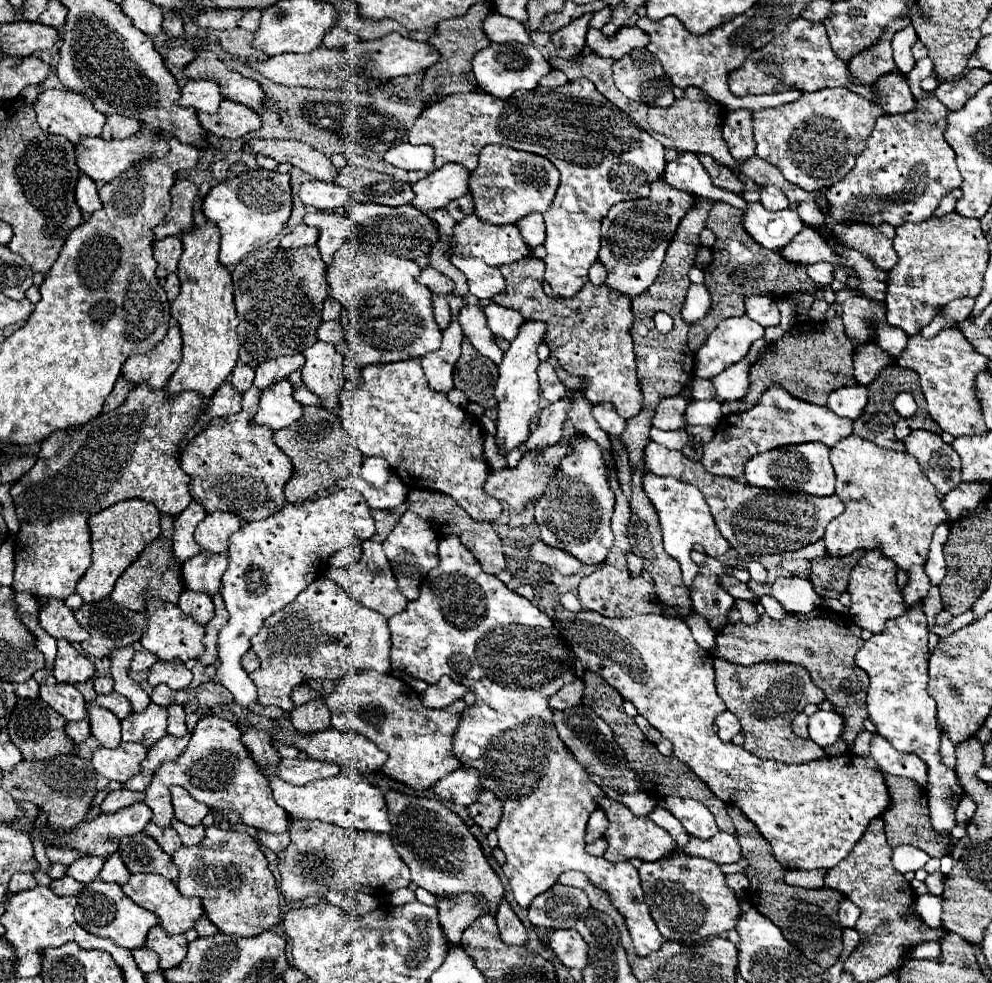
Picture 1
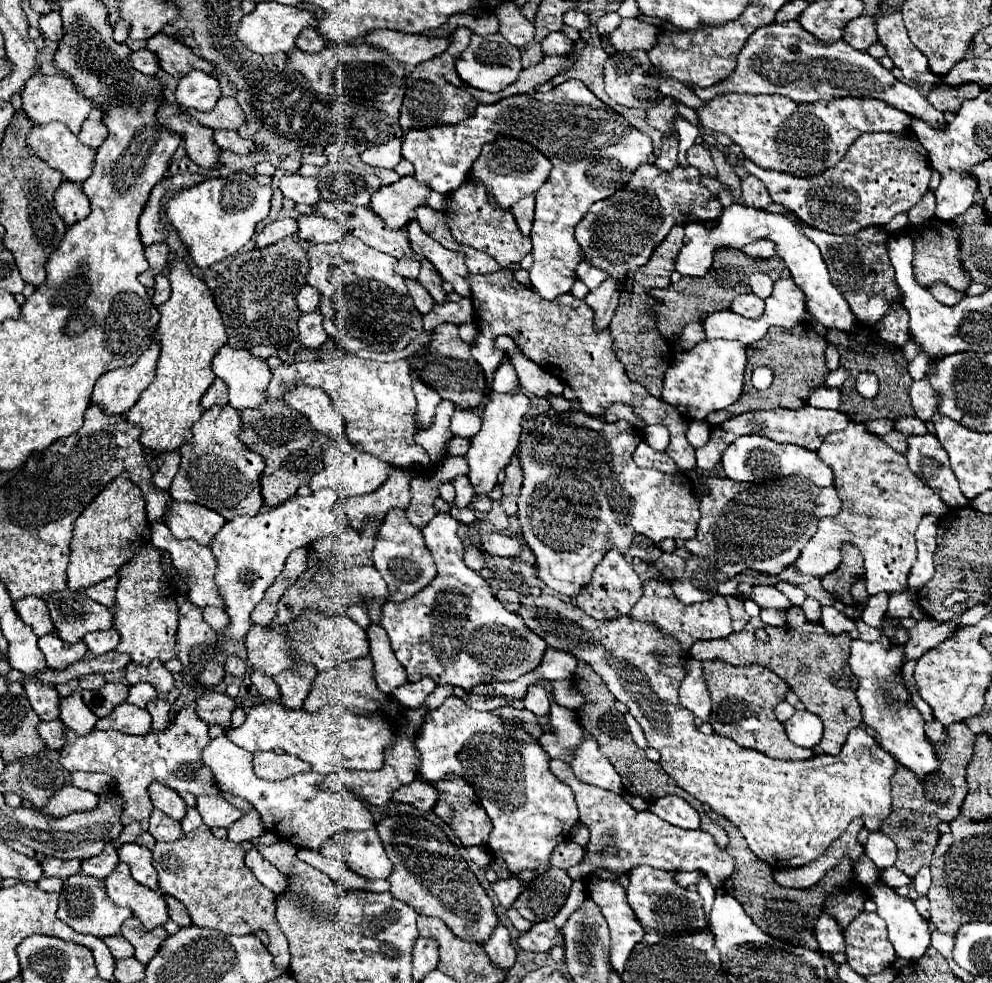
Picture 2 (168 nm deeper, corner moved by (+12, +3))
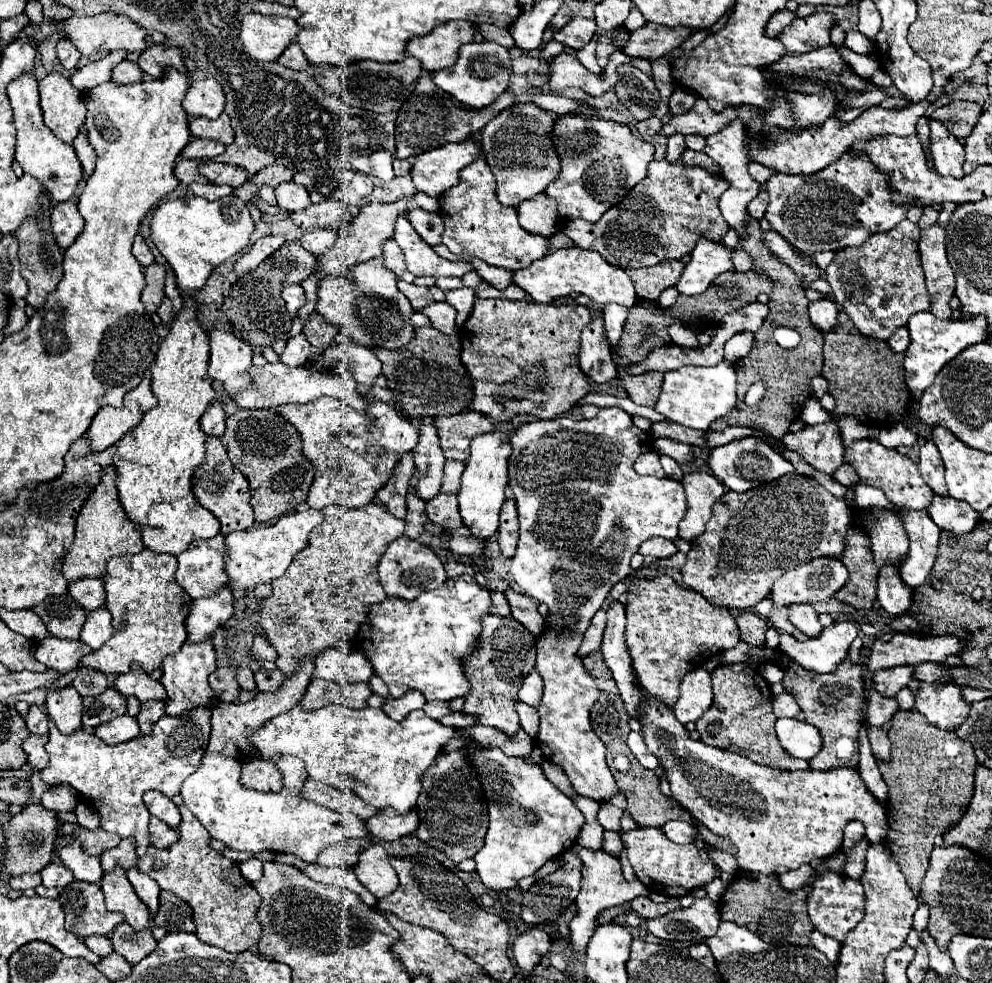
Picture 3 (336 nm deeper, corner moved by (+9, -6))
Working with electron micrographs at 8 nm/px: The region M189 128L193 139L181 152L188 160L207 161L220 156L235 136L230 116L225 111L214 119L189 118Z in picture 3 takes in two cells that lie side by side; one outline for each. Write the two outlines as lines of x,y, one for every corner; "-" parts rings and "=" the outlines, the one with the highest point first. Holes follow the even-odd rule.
225,111
219,118
209,119
204,117
189,118
189,128
193,138
208,138
229,146
235,133
231,126
230,116
=
193,138
192,141
183,148
181,155
188,160
212,160
225,152
226,146
215,140
208,138

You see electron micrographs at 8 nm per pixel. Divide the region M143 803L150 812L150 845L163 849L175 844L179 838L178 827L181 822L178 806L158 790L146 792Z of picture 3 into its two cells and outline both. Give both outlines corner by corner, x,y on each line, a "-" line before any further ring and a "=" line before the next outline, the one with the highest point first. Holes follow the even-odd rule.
149,790
143,795
143,803
150,812
150,816
155,816
167,824
170,828
178,829
181,822
181,813
178,806
158,790
=
150,816
148,829
150,845
156,846
156,848
169,848
171,844
175,844
178,841
178,829
170,828
155,816

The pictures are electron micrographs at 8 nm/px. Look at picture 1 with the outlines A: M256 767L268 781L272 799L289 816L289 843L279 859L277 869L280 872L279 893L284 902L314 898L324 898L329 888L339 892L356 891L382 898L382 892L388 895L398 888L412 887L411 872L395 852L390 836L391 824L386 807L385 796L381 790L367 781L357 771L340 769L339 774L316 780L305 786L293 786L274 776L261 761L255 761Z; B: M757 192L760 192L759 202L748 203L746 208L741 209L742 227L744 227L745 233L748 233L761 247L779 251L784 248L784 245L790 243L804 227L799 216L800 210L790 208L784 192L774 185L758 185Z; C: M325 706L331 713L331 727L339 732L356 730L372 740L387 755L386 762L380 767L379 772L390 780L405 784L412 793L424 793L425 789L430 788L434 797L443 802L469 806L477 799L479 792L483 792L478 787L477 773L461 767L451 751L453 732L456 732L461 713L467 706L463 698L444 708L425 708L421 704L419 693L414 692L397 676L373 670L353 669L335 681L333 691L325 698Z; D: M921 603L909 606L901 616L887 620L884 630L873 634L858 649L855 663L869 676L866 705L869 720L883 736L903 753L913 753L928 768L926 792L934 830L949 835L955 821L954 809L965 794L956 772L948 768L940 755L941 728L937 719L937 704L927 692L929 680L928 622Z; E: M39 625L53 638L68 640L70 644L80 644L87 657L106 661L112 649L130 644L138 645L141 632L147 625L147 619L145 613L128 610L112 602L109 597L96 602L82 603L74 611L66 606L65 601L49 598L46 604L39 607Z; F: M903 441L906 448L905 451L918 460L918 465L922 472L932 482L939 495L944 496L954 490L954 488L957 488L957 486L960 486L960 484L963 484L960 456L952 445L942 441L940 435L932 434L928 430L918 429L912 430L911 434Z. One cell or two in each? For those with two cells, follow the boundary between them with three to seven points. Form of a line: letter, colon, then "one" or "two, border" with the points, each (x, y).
A: two, border (289, 819), (319, 820), (340, 825), (346, 829), (388, 833)
B: two, border (759, 201), (764, 208), (770, 210), (788, 207)
C: two, border (461, 767), (457, 767), (443, 775), (430, 788)
D: one
E: two, border (73, 611), (72, 614), (75, 620), (88, 632), (88, 636), (80, 644)
F: one

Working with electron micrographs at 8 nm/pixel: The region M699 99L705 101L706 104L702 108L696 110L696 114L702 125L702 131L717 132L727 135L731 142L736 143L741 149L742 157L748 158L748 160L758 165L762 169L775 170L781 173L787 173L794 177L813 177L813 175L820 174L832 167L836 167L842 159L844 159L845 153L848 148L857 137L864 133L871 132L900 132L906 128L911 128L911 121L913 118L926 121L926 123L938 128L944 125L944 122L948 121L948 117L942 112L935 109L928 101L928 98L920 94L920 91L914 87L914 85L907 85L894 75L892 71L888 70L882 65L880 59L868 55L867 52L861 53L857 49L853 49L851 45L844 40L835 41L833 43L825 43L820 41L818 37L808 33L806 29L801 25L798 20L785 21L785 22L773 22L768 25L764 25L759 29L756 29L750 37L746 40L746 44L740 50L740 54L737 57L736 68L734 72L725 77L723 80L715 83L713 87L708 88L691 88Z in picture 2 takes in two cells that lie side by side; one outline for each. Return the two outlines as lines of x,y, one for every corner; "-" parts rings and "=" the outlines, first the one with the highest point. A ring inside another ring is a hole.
798,20
773,22
756,29
740,50
736,68
729,77
718,81
713,87
695,87
691,91
705,102
726,93
778,94
791,101
804,103
839,97
872,97
936,128
948,121
948,117
935,109
914,85
907,85
896,79
880,59
853,49
844,40
833,43
820,41
818,37
808,33
=
726,93
706,102
704,107
696,110
696,114
702,125
702,131
727,135
731,142
740,147
742,157
748,158
762,169
775,170
794,177
813,177
836,167
844,159
850,145
864,133
904,131
911,128
913,120
909,113
872,97
839,97
804,103
791,101
788,97
778,94

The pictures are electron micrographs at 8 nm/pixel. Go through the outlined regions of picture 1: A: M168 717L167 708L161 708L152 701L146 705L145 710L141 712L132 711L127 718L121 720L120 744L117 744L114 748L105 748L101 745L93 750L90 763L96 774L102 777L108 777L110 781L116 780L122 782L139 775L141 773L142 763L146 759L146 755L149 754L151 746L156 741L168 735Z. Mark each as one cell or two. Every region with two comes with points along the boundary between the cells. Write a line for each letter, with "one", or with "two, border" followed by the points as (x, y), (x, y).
A: two, border (121, 741), (139, 740), (150, 747)

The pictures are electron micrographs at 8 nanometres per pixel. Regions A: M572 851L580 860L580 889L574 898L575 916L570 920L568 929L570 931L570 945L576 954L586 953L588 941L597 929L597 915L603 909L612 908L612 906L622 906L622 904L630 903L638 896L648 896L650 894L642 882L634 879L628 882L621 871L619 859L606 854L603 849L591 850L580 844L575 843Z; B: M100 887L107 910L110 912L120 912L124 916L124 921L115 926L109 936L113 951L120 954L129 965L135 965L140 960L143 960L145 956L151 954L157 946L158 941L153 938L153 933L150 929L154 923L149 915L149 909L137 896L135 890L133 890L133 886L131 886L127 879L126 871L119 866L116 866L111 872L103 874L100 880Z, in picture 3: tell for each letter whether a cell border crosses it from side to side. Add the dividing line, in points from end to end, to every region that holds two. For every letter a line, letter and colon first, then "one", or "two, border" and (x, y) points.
A: one
B: two, border (124, 921), (134, 929), (147, 927), (149, 929)

